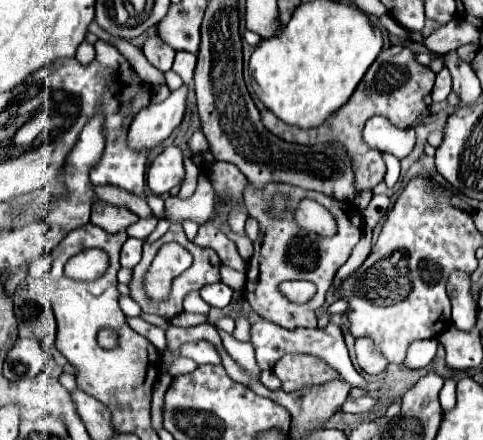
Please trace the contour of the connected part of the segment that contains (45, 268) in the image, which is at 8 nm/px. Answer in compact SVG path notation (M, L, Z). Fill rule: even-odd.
M44 254L44 256L40 256L34 264L32 264L32 268L30 268L30 276L32 278L42 278L44 274L48 274L50 272L50 268L52 268L52 254Z

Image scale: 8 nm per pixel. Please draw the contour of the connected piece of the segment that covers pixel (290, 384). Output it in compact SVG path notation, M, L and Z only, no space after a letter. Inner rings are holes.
M286 354L276 366L274 374L280 378L286 392L294 392L312 384L326 384L330 380L340 380L340 374L326 364L326 360L308 354Z

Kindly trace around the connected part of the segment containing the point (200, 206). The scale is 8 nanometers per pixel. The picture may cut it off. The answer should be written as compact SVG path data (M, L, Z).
M200 172L196 192L182 200L182 198L166 198L166 218L168 220L192 220L196 224L204 224L216 216L216 196L214 188L206 176Z

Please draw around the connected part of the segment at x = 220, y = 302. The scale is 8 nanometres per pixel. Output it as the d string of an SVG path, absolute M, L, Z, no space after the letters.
M216 282L216 284L206 284L202 290L200 290L200 296L204 302L208 302L210 306L214 308L224 308L230 304L232 300L232 290L222 284L222 282Z

